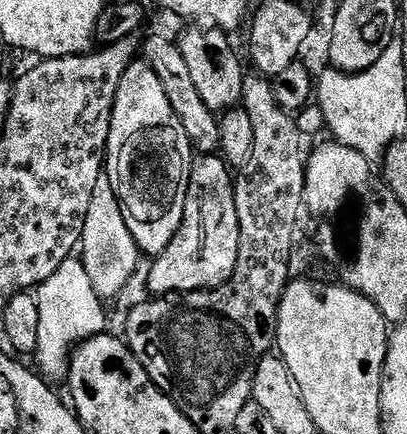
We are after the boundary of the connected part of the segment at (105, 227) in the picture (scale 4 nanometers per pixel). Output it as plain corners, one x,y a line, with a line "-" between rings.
106,177
99,178
93,189
93,197
89,200
89,213
85,217
81,240
81,258
85,273
89,273
89,281
93,281
93,289
97,289
100,299
104,301
117,298
139,267
139,246
125,225
125,217

